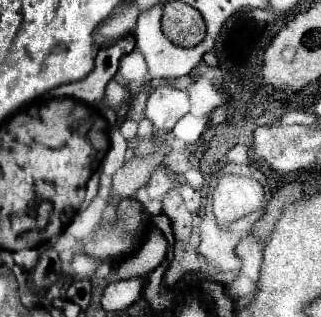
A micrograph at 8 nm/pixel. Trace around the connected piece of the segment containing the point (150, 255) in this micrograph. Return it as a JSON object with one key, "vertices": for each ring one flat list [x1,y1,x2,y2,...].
{"vertices":[[149,229,141,249,113,269,113,281,147,275,165,259,165,255,167,255,165,237,161,233,155,233,155,229]]}

